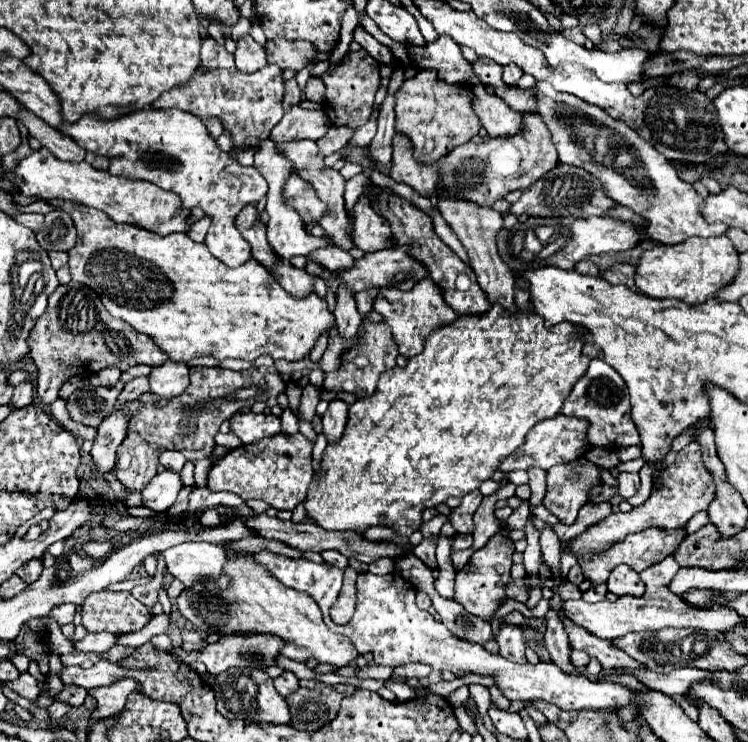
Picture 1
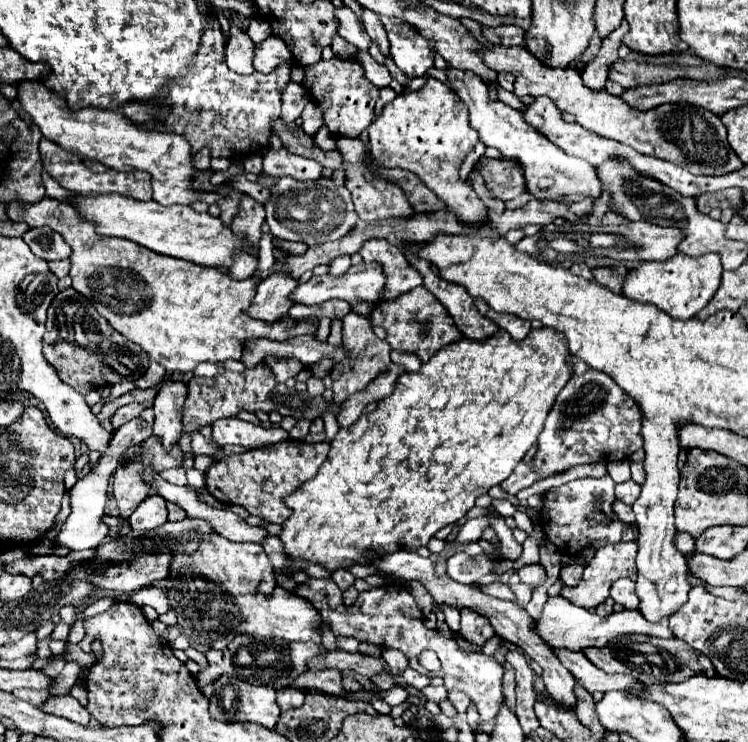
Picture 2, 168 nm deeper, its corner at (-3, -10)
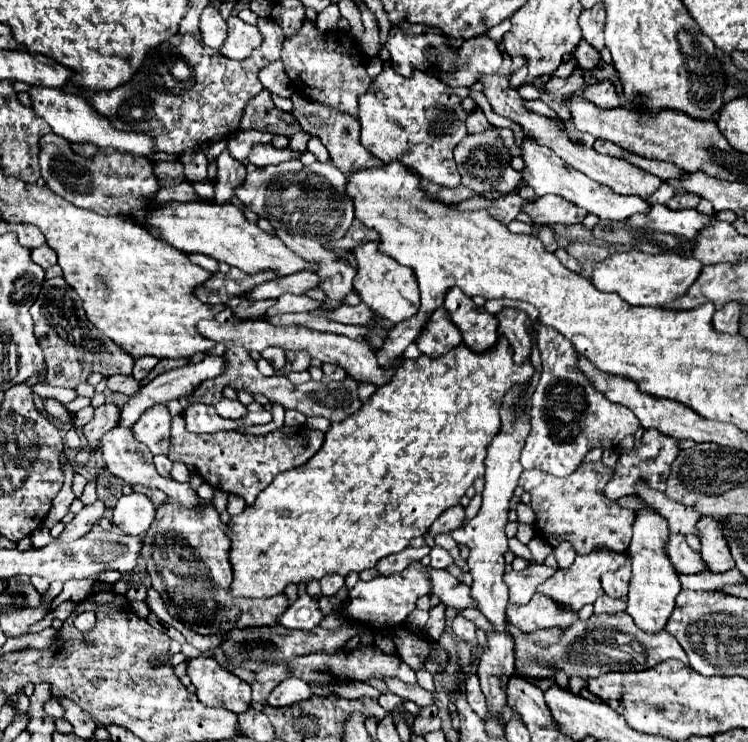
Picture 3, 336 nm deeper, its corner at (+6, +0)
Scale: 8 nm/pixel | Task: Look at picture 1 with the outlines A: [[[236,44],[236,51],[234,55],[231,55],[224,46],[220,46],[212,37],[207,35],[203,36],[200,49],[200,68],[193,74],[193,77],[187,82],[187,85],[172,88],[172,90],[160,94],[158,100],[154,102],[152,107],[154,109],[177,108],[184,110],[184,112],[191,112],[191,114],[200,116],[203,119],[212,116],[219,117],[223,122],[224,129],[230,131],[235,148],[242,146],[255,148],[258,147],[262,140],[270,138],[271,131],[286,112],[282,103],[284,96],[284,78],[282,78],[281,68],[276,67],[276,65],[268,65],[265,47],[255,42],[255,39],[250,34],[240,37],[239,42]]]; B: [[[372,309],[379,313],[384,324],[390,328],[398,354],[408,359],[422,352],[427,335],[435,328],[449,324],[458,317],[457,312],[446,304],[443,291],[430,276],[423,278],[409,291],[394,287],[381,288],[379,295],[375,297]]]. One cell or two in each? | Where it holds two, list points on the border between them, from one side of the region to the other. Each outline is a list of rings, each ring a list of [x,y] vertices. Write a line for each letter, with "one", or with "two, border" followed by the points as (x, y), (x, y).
A: two, border (234, 55), (234, 64), (243, 73), (253, 73), (267, 65)
B: one

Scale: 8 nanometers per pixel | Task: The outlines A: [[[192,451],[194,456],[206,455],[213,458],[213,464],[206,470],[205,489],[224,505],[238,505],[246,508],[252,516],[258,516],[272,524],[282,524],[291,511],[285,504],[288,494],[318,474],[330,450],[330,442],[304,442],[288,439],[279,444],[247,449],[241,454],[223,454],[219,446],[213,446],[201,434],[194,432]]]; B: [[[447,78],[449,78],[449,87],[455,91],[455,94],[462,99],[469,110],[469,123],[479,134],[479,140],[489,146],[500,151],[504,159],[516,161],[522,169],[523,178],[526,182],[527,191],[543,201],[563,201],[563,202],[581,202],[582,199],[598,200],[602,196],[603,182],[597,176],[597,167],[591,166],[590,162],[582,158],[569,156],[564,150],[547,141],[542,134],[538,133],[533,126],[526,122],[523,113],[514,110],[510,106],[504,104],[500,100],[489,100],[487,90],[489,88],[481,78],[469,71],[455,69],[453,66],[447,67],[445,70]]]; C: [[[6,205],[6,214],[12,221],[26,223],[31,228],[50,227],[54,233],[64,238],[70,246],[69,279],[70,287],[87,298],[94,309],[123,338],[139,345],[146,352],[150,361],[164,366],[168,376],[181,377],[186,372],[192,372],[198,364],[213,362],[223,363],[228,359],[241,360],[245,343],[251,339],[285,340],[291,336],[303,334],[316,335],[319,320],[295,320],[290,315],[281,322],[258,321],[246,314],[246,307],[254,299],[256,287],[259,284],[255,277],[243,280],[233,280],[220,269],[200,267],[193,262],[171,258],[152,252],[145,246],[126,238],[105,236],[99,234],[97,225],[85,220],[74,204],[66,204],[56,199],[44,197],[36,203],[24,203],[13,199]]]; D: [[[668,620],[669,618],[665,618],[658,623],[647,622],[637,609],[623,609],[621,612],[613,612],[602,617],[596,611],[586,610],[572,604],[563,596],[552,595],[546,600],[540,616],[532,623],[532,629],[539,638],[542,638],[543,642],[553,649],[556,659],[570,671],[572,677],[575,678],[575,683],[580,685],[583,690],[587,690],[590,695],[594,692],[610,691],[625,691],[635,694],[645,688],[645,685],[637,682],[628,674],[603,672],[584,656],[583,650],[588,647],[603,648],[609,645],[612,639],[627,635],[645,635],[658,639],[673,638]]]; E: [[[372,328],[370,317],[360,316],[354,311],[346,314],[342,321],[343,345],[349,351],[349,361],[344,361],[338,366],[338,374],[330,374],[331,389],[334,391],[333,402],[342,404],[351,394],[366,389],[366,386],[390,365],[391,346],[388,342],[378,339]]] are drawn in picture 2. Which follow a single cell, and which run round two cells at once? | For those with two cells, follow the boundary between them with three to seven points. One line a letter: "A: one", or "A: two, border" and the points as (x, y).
A: one
B: one
C: one
D: two, border (553, 649), (555, 647), (566, 647), (574, 651), (582, 651)
E: one

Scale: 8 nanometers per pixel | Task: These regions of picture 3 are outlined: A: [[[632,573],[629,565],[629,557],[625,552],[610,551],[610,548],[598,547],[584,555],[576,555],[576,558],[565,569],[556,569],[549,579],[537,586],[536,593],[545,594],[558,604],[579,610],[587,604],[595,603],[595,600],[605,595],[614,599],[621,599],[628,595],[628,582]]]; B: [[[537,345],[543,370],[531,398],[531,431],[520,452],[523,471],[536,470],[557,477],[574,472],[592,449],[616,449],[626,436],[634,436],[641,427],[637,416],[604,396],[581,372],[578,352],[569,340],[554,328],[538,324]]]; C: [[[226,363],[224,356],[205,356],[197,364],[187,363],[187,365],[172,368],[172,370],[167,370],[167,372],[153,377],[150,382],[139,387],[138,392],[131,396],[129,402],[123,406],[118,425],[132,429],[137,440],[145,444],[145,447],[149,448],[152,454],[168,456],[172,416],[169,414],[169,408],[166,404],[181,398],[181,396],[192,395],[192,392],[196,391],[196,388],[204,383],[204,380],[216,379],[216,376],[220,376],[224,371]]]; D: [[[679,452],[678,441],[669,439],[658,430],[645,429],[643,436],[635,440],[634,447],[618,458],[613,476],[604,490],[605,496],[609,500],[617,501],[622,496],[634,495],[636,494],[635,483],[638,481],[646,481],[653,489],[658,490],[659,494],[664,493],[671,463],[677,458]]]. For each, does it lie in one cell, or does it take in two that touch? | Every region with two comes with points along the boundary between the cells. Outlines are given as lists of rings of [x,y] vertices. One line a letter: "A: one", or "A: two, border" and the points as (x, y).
A: two, border (628, 564), (626, 563), (615, 570), (606, 571), (600, 577), (599, 584), (604, 592)
B: one
C: two, border (165, 405), (162, 403), (153, 404), (134, 422), (132, 428)
D: one

